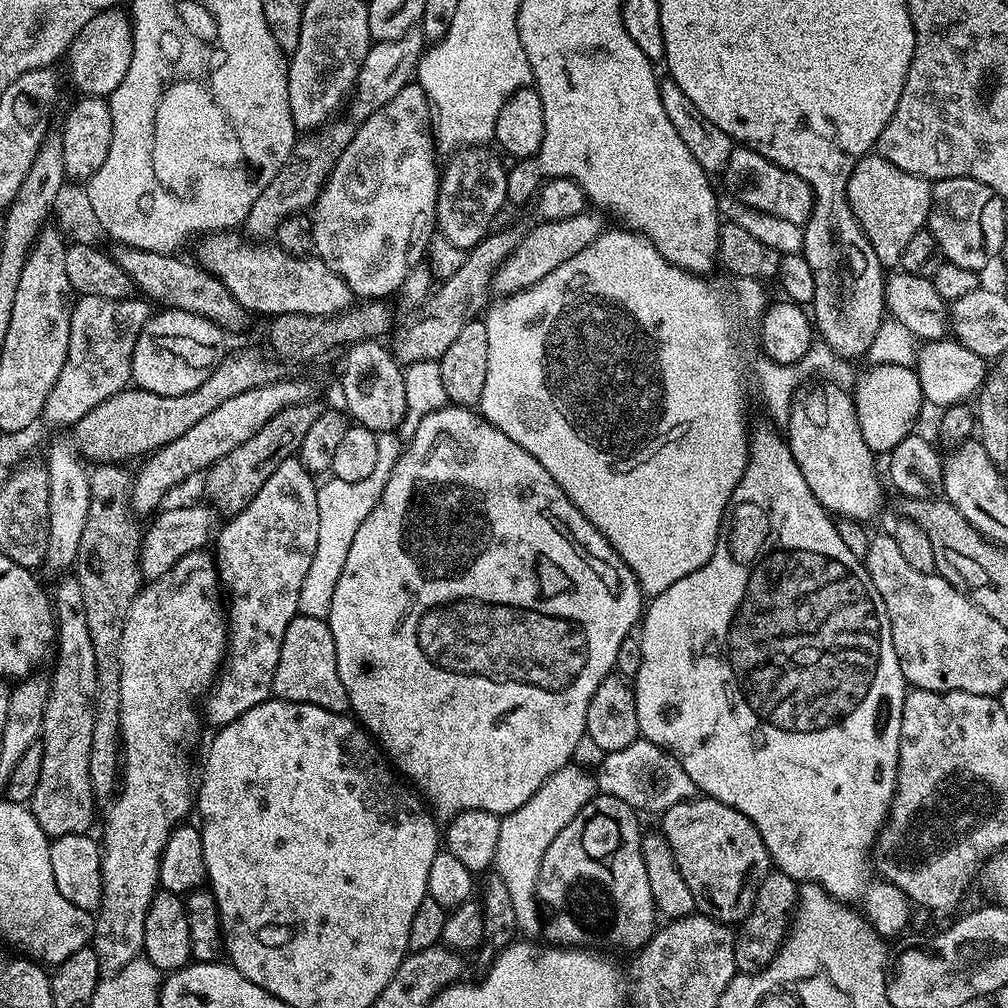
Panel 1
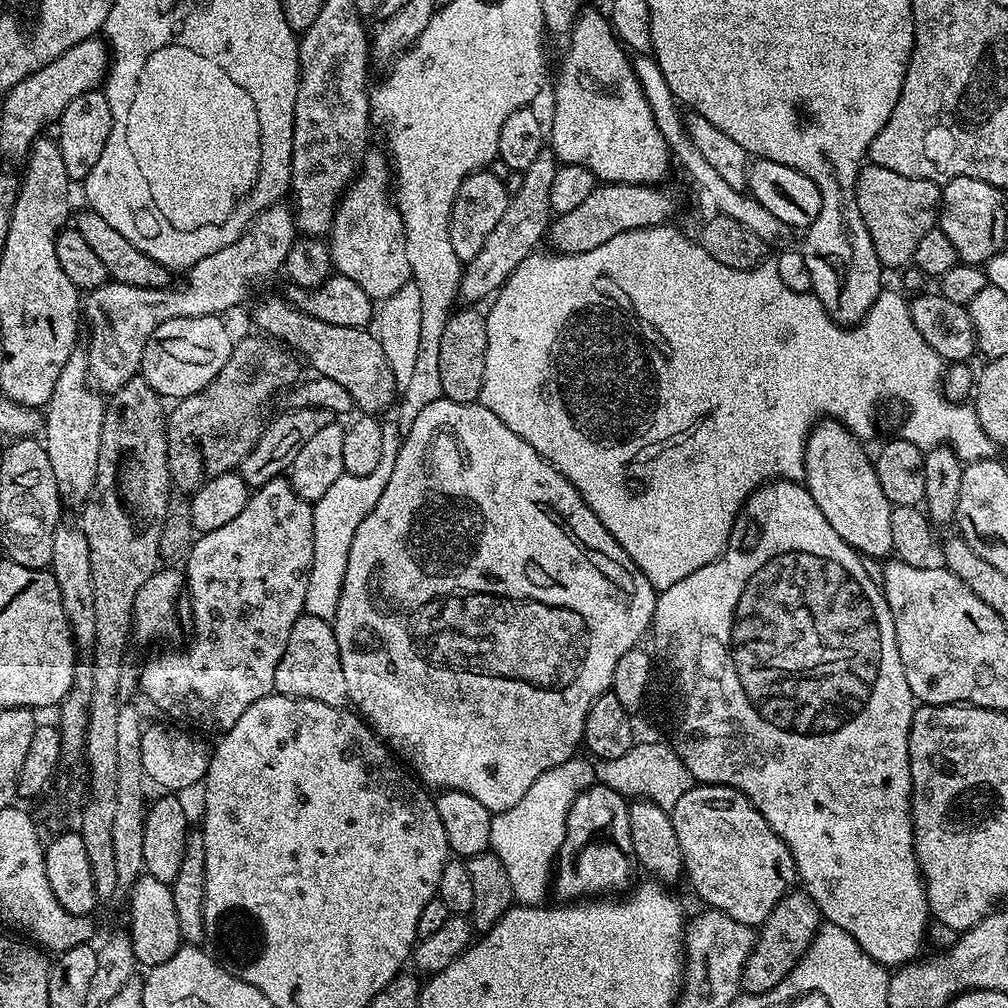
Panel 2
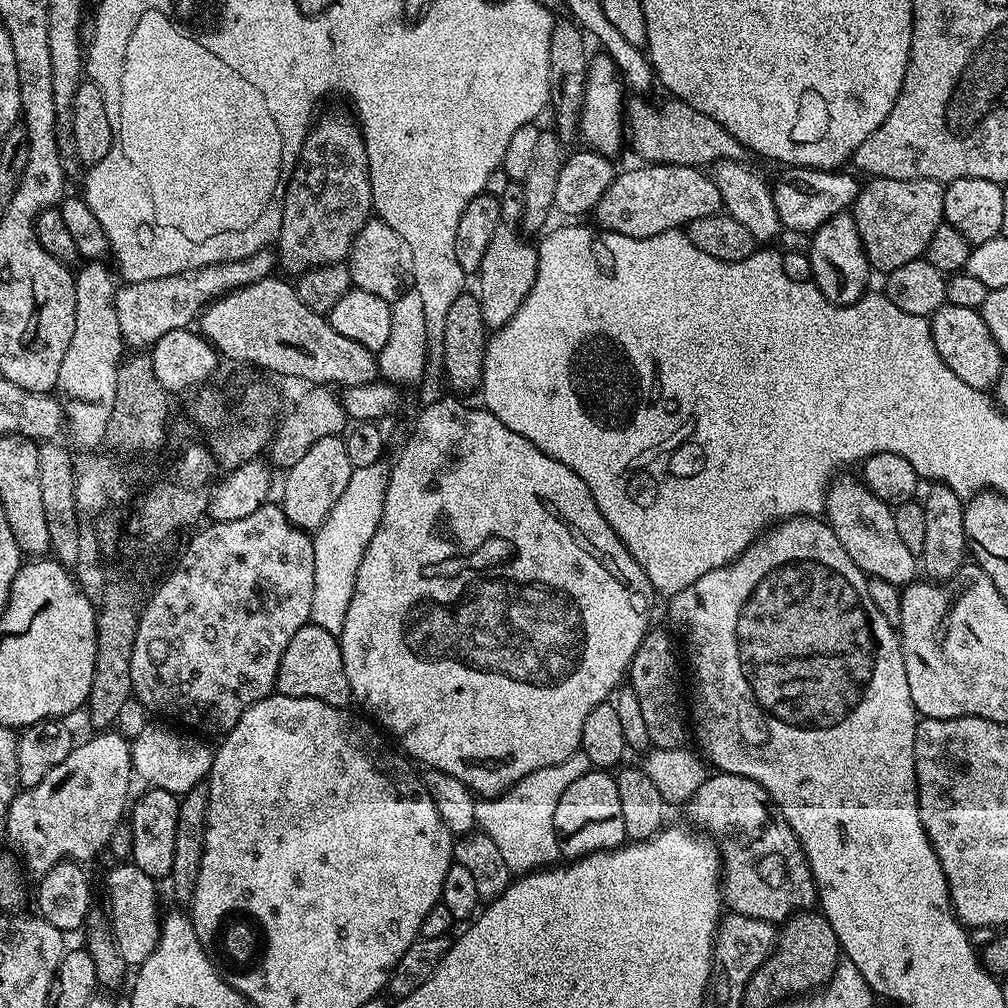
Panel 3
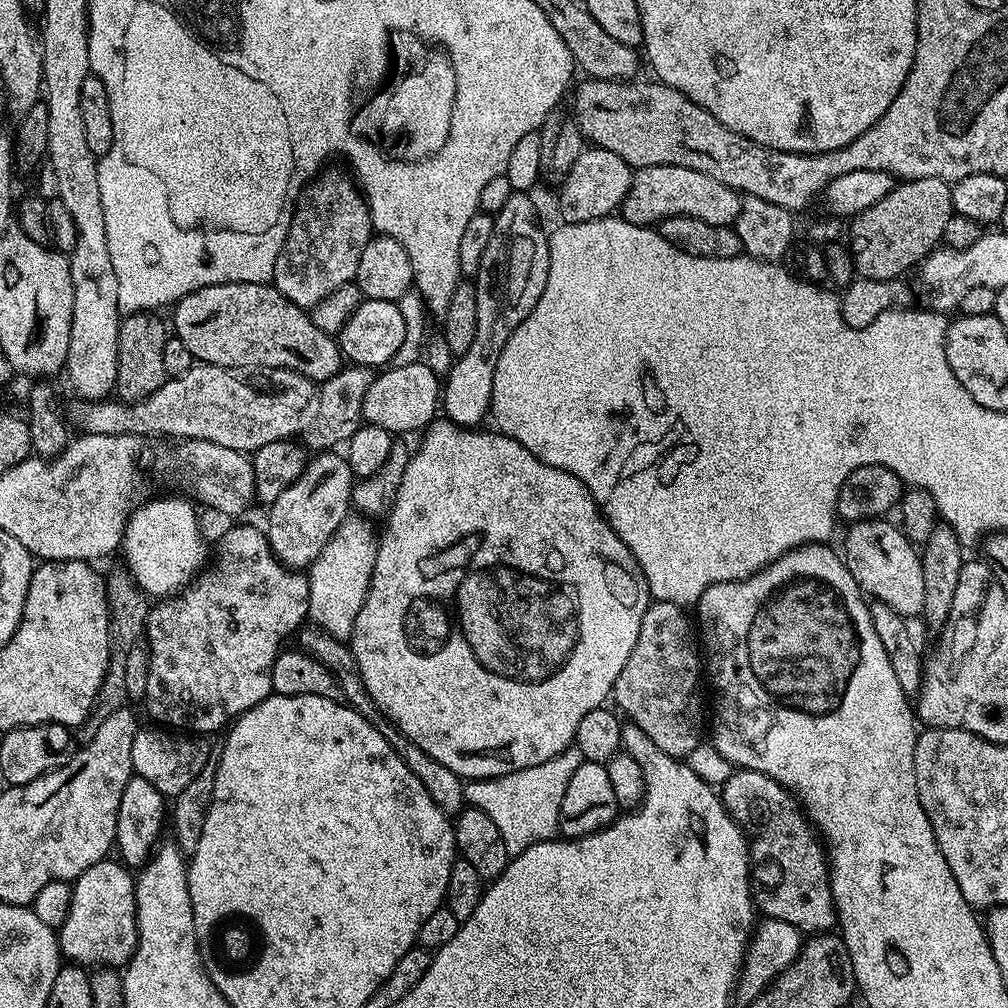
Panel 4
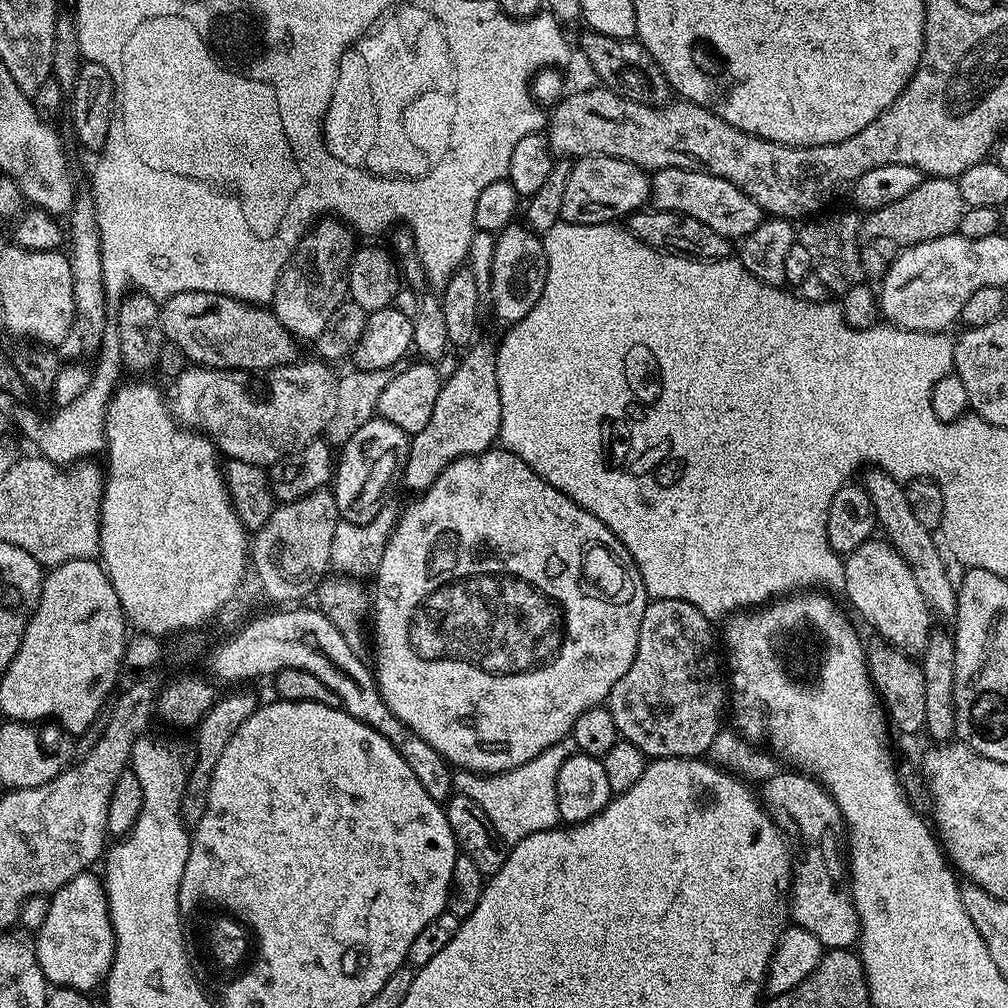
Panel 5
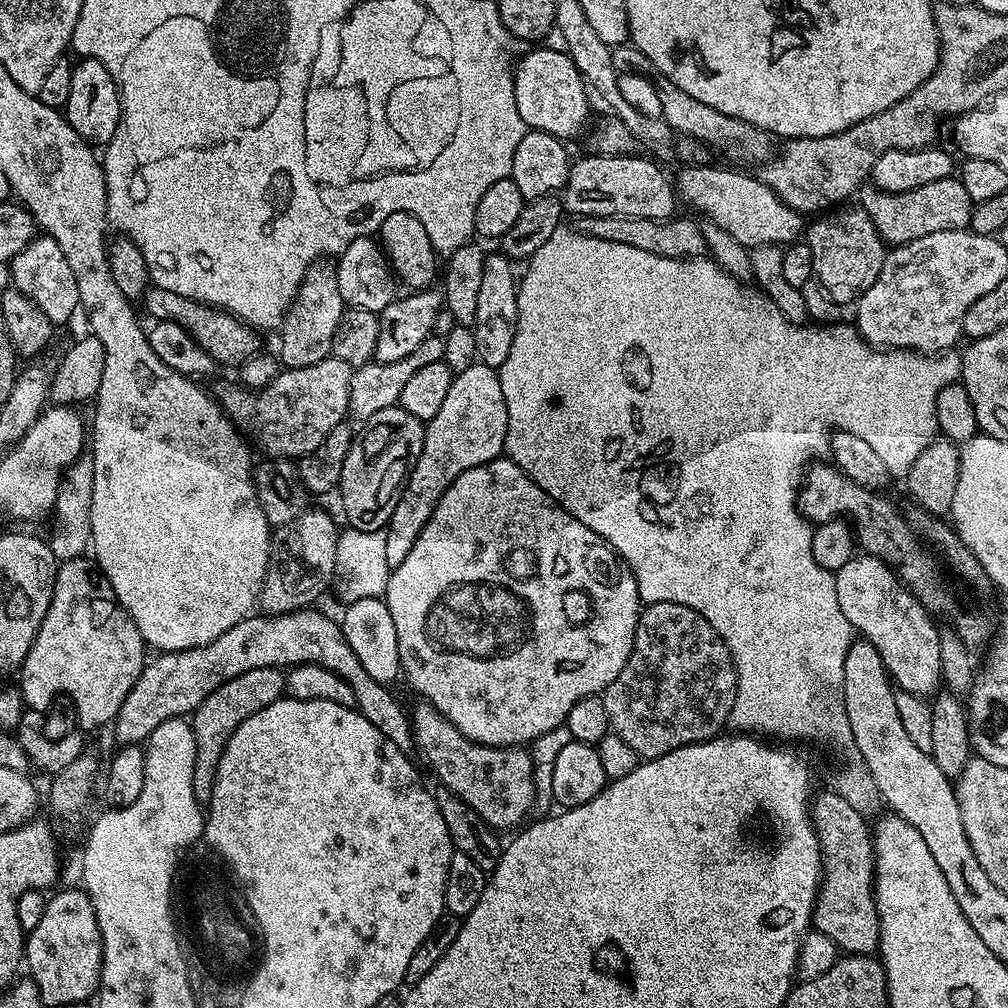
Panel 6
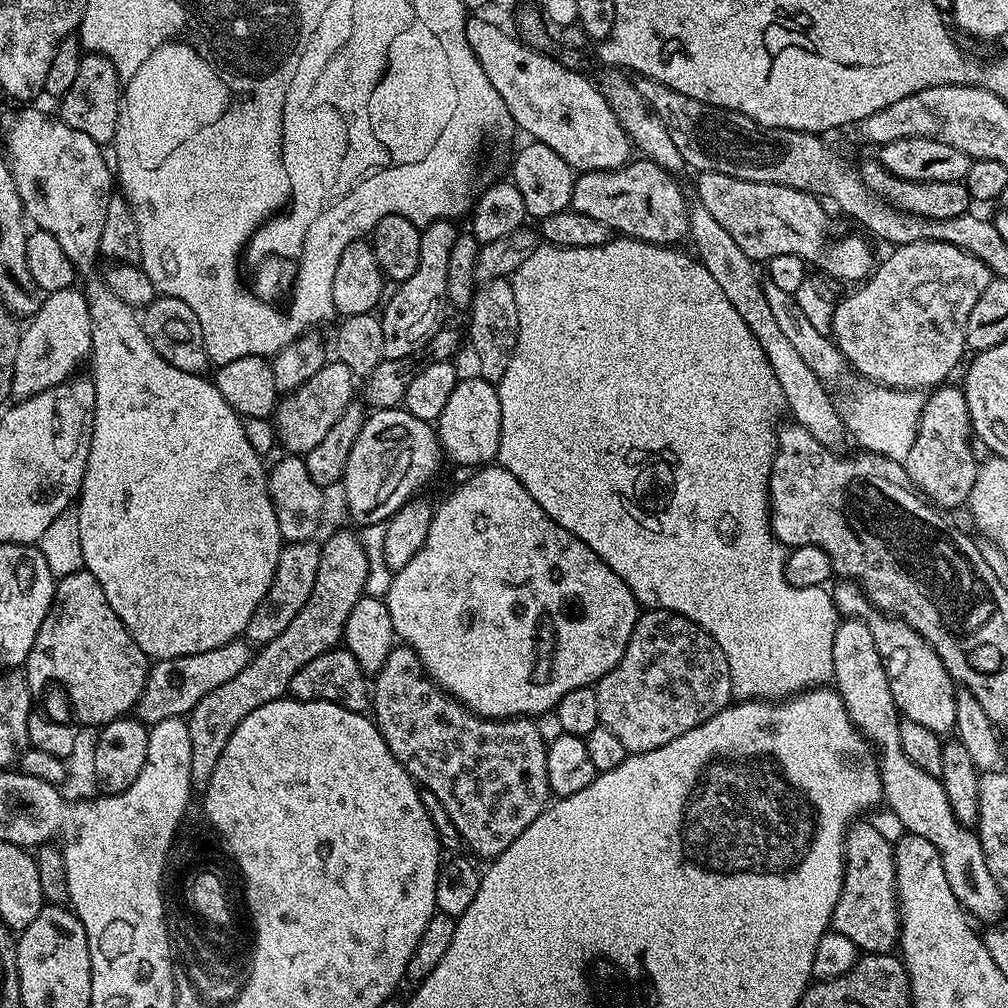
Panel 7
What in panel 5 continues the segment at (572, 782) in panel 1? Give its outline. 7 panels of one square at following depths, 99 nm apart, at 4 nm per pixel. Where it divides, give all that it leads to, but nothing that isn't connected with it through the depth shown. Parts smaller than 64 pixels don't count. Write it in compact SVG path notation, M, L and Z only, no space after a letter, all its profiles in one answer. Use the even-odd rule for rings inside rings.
M571 736L558 741L532 758L530 762L516 767L512 771L493 773L486 777L467 770L455 771L452 775L452 787L455 793L466 798L474 798L482 810L486 810L486 818L494 826L505 845L516 844L530 834L545 832L561 823L558 810L557 776L562 762L578 753L577 743Z

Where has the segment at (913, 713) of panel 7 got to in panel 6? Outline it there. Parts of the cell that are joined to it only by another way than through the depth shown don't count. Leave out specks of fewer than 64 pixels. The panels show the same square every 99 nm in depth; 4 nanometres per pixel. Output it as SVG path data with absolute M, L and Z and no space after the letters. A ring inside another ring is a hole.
M853 556L842 570L834 573L834 579L842 614L846 614L853 629L878 650L891 683L901 692L931 697L942 684L942 650L938 650L940 628L937 621L901 584L891 566L876 556Z

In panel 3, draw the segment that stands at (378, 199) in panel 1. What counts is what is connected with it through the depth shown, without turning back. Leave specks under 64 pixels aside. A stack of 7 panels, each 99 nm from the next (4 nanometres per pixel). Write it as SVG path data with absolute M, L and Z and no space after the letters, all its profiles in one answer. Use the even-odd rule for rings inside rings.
M369 218L362 226L362 230L354 238L351 252L348 253L346 267L355 287L366 290L366 294L378 294L378 298L389 302L399 298L414 284L410 246L406 246L403 238L379 218Z

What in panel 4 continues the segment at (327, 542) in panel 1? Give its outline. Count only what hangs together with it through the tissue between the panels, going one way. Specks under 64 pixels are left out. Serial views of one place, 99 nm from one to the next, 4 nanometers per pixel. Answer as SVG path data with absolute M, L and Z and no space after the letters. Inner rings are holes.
M350 516L344 520L308 570L309 621L323 633L341 642L351 639L354 621L358 618L358 611L361 610L368 593L377 558L377 535L362 520L365 519L358 516Z

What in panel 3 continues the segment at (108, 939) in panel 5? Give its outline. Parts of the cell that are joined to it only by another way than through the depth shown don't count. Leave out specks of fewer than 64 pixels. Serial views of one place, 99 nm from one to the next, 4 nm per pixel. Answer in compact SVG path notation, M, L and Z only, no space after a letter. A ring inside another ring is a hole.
M131 862L120 864L108 872L108 881L104 888L108 891L108 904L106 911L112 925L112 933L118 942L118 950L122 958L130 966L138 966L154 954L154 946L158 946L162 911L156 901L157 881L151 880L138 866Z

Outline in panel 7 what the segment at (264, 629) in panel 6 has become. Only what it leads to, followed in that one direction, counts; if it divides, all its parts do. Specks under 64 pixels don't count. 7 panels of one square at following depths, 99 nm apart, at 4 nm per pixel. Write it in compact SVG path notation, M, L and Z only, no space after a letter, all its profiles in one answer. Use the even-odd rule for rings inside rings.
M243 639L231 640L220 648L206 650L202 654L179 656L173 660L157 660L149 667L148 681L134 709L135 715L151 726L166 718L187 717L210 690L218 690L222 682L230 682L234 674L242 674L254 655L253 649Z

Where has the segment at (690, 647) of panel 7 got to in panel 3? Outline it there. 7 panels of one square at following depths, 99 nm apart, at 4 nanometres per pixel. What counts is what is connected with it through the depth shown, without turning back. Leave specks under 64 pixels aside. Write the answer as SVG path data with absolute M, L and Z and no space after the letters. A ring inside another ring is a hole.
M649 630L642 638L627 670L626 684L634 690L634 698L638 698L649 741L657 748L681 747L685 743L684 735L689 735L690 724L686 719L686 696L680 693L680 668L676 665L676 652L666 633Z

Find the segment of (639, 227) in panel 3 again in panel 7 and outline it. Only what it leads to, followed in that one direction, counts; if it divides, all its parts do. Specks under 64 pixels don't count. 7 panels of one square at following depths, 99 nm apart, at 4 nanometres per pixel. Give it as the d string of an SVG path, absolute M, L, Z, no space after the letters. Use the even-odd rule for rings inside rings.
M701 172L695 178L695 195L704 203L704 208L714 214L714 219L724 227L726 234L730 234L730 238L734 238L734 242L738 242L738 246L742 246L752 260L767 262L774 258L774 254L798 254L806 261L815 262L823 254L828 244L828 216L824 213L825 205L811 192L781 184L746 182L742 178L717 172Z

